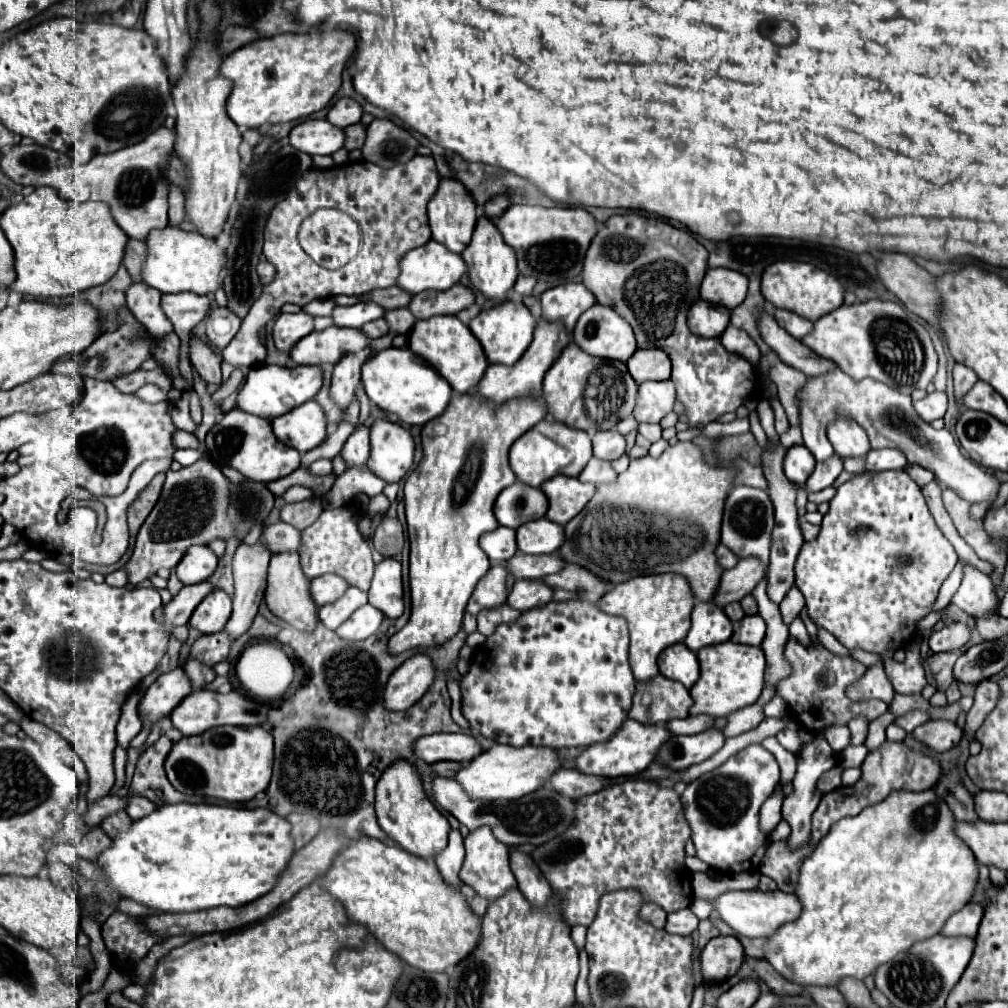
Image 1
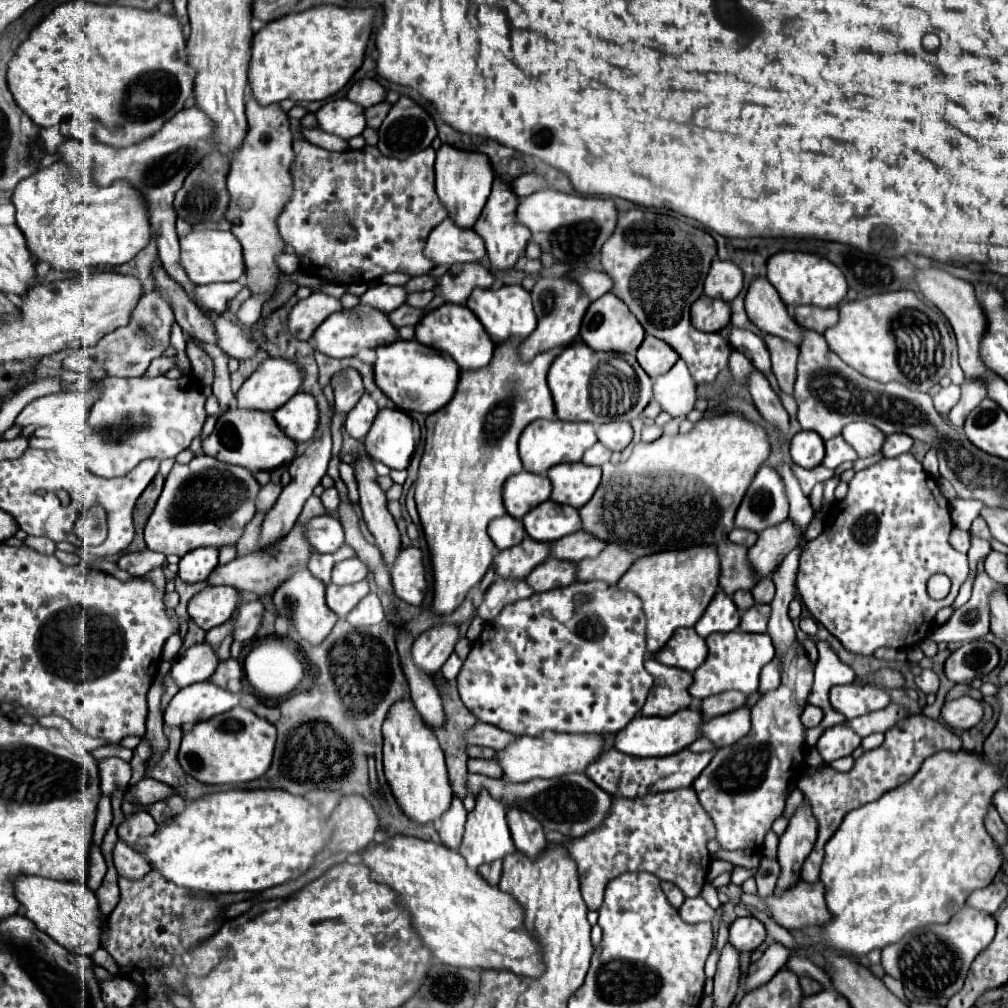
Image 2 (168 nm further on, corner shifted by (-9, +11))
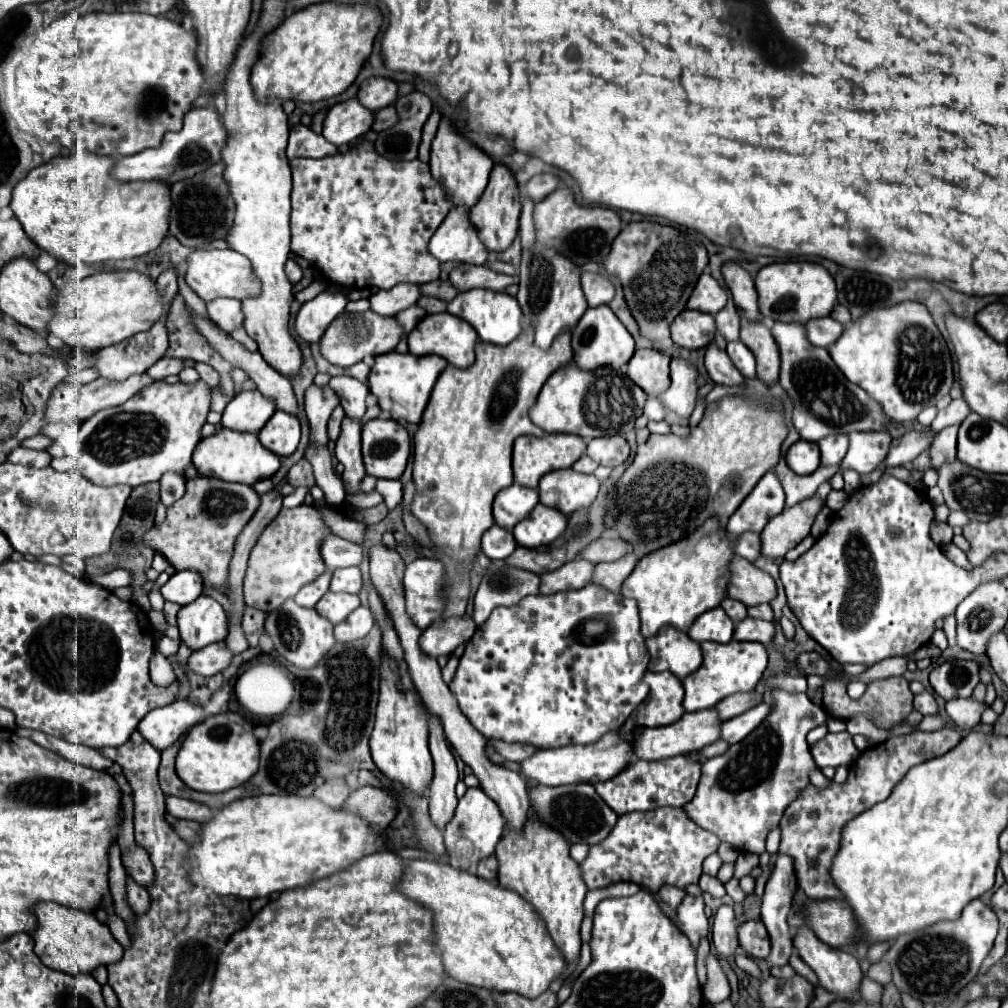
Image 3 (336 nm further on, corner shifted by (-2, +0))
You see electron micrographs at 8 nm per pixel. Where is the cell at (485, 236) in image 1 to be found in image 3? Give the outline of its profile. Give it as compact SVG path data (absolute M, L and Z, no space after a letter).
M496 165L490 173L490 183L488 183L486 191L482 193L480 201L474 205L474 209L470 213L470 221L476 227L478 237L482 239L482 243L486 245L486 249L490 253L502 253L512 245L512 241L518 235L520 209L522 209L520 191L518 191L518 185L516 185L512 173L504 165Z

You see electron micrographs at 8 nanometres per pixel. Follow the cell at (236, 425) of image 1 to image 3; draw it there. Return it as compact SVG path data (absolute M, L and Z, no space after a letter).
M220 427L214 435L202 439L192 457L194 467L198 473L204 473L206 477L216 477L222 481L236 481L244 485L254 485L256 481L270 479L280 469L280 457L272 451L268 451L254 433L242 433L234 429Z

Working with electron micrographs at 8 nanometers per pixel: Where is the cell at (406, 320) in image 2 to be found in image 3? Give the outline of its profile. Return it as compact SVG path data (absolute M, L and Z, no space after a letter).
M412 305L412 307L404 309L402 313L398 313L398 315L396 315L396 321L404 327L404 331L406 331L406 333L410 333L410 331L418 325L418 321L420 321L422 317L424 317L422 309L420 309L420 307L416 307L416 305Z

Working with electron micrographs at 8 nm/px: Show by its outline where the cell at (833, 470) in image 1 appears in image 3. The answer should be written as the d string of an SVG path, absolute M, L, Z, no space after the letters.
M848 435L840 437L824 437L824 441L818 441L820 453L822 453L822 465L838 465L848 449Z

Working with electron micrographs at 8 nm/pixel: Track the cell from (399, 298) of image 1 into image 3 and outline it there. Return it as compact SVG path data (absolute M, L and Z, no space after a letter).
M430 281L428 285L420 285L420 293L442 299L442 301L450 301L458 295L456 289L452 289L450 281Z

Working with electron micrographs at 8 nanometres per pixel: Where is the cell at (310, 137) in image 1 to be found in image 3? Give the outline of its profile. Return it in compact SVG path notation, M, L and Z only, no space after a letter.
M356 99L336 103L326 113L322 135L336 147L346 145L370 129L372 117L374 113L370 109L364 109Z

